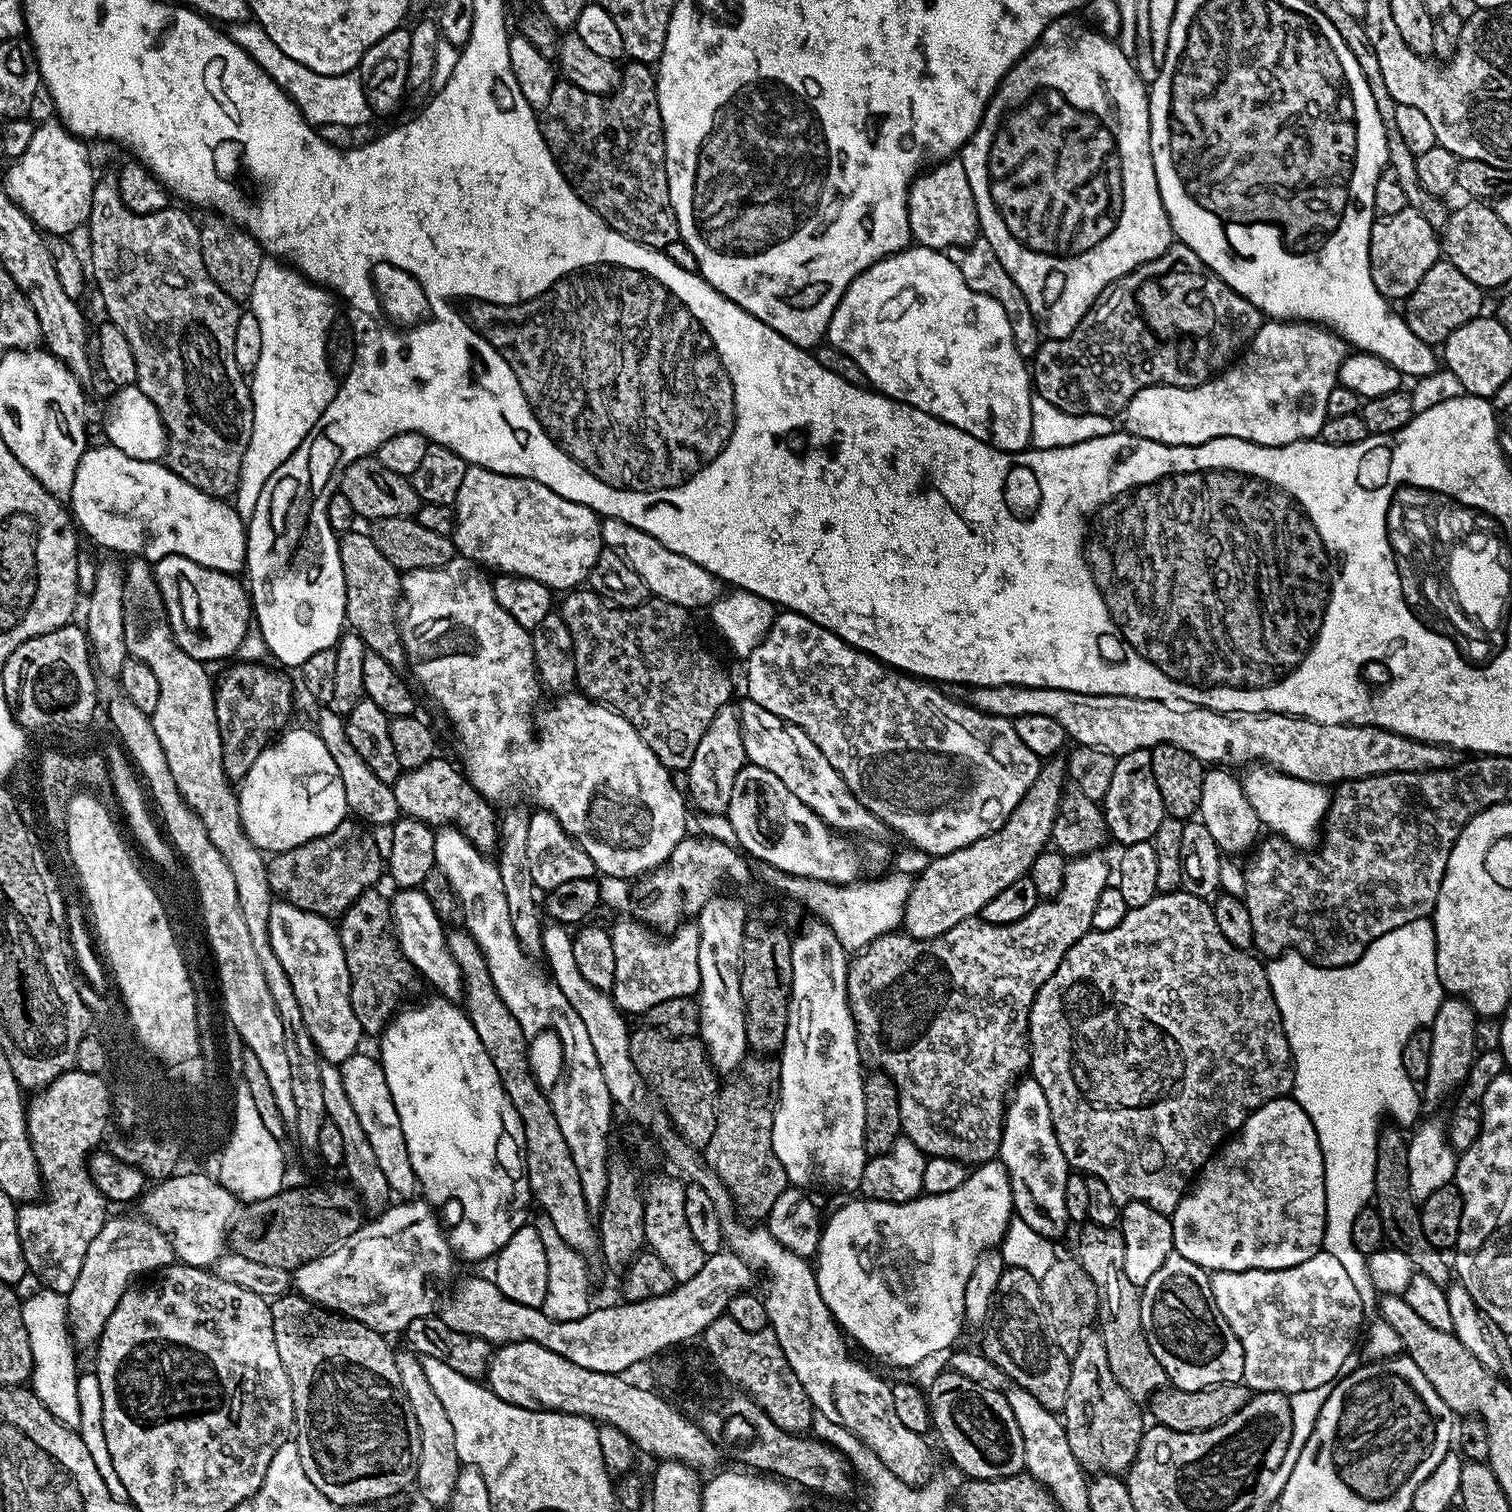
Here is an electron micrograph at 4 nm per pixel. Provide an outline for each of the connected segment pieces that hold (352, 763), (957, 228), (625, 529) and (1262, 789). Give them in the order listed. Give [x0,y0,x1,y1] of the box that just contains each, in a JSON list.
[[314,706,401,826],[908,158,981,248],[600,518,722,610],[1242,766,1329,849]]

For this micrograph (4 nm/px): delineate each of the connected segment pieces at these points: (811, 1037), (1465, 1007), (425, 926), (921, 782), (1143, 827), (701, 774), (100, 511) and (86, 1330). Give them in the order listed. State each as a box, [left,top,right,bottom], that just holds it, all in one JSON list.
[[772,918,870,1193],[1422,996,1477,1105],[391,889,464,1002],[746,611,1042,857],[1102,749,1166,845],[686,704,746,815],[70,446,248,574],[67,1215,176,1345]]

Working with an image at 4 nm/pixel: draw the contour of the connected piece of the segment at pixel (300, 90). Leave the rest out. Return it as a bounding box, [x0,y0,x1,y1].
[230,22,370,126]

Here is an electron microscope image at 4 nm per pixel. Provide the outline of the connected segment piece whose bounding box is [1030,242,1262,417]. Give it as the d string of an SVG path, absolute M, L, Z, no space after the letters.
M1176 242L1158 258L1116 281L1066 338L1045 339L1031 357L1030 379L1035 395L1046 398L1058 410L1115 417L1143 388L1155 384L1196 388L1213 379L1247 349L1261 323L1262 313L1249 300L1226 286L1190 246Z

